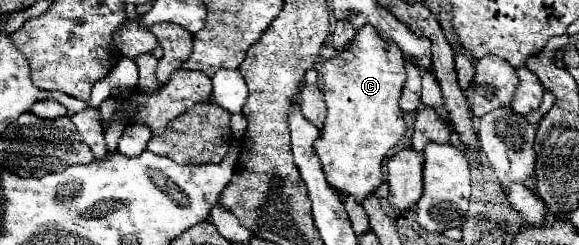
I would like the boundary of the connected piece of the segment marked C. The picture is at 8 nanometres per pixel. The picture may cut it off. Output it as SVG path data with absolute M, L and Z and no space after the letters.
M363 25L357 37L347 45L345 53L339 53L323 63L323 91L327 103L327 119L321 137L315 141L315 151L321 159L327 181L339 191L353 195L359 203L373 193L383 181L383 159L389 149L397 145L405 133L403 113L399 109L401 87L405 83L405 59L395 43L387 43L379 37L375 27Z

